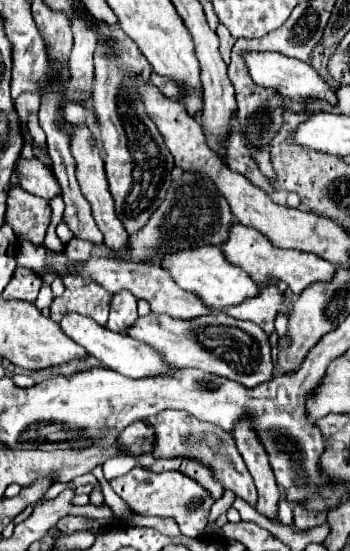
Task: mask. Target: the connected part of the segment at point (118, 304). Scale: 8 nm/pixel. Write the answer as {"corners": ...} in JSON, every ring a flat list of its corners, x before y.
{"corners":[[119,291,113,295,111,313,107,321,107,329,115,333,127,333,129,325,137,321,137,299,129,291]]}

